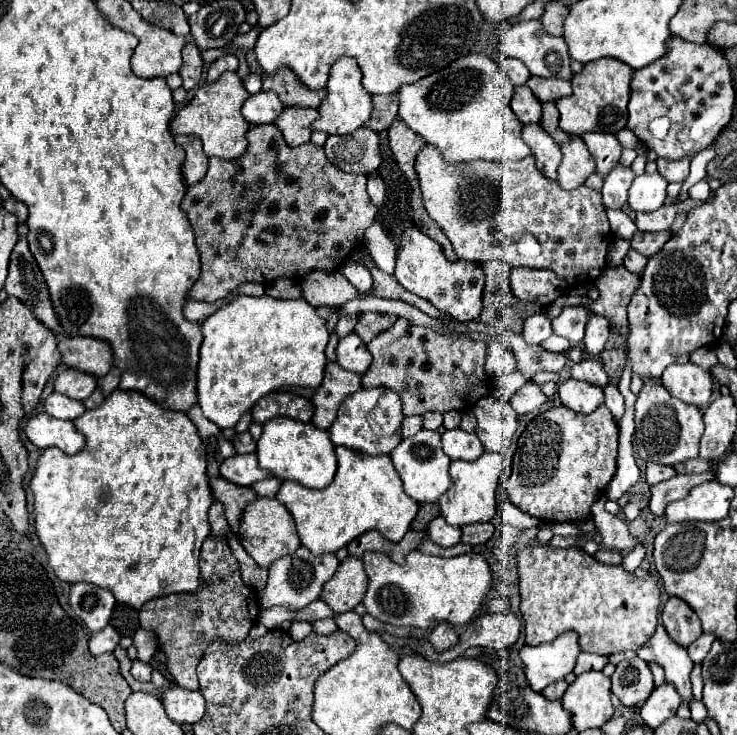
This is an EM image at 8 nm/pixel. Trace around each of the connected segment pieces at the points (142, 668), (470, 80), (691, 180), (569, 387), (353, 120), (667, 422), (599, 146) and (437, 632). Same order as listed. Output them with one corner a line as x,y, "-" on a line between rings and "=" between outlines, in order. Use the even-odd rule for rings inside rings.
134,661
132,663
132,677
138,679
138,681
150,681
150,673
152,673
152,667
148,663
142,663
142,661
=
464,55
442,71
400,87
398,115
428,145
434,145
448,163
524,159
530,155
530,147
522,141
522,123
510,109
512,93
512,81
494,59
=
714,147
704,149
691,158
690,173
688,179
683,183
678,199
674,204
678,204
689,197
688,190
693,184
699,182
706,175
707,163
715,157
=
566,379
558,387
558,397
564,407
568,407
580,415
588,415
598,405
604,403
602,387
596,387
596,385
584,383
584,381
576,381
576,379
=
340,57
332,69
326,85
328,97
320,105
320,117
312,123
312,131
322,131
326,135
352,135
358,127
366,125
372,115
372,95
362,87
362,73
352,57
=
648,379
636,399
636,435
634,443
638,455
644,461
654,461
660,465
676,465
698,455
698,441
704,433
702,415
696,407
680,403
678,399
670,397
670,393
662,387
660,381
=
588,133
582,139
588,145
588,151
592,153
596,161
596,173
606,177
612,171
612,167
618,165
620,155
622,155
622,147
618,139
606,133
=
438,623
438,625
434,627
434,631
430,633
428,641
432,643
432,647
434,647
436,653
444,653
446,649
450,649
450,647
458,641
458,633
454,631
452,625
448,625
448,623

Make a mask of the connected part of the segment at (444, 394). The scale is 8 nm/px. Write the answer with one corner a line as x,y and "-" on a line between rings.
398,319
392,329
376,335
368,343
368,351
372,353
374,361
366,375
362,377
364,387
388,387
394,389
404,405
404,415
424,415
428,411
468,411
480,399
488,397
488,375
484,371
484,357
486,357
486,343
474,341
462,335
440,335
426,327
416,327
406,319

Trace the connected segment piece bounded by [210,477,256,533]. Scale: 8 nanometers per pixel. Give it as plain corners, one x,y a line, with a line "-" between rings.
210,477
210,489
214,493
214,499
224,503
224,515
226,521
230,523
232,531
236,533
238,527
238,519
242,515
242,509
256,499
256,493
248,487
240,487
234,483
228,483
222,477

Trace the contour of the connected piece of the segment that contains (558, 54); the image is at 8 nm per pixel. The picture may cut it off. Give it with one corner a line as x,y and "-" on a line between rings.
538,19
536,21
520,21
520,23
512,25
504,33
500,47
502,47
506,57
520,59
534,77
542,77
542,79
556,77
556,79
566,79
566,81
572,79
570,55
568,55
568,47
566,47
564,39
562,37
552,37
552,35
544,33
544,29
542,29

